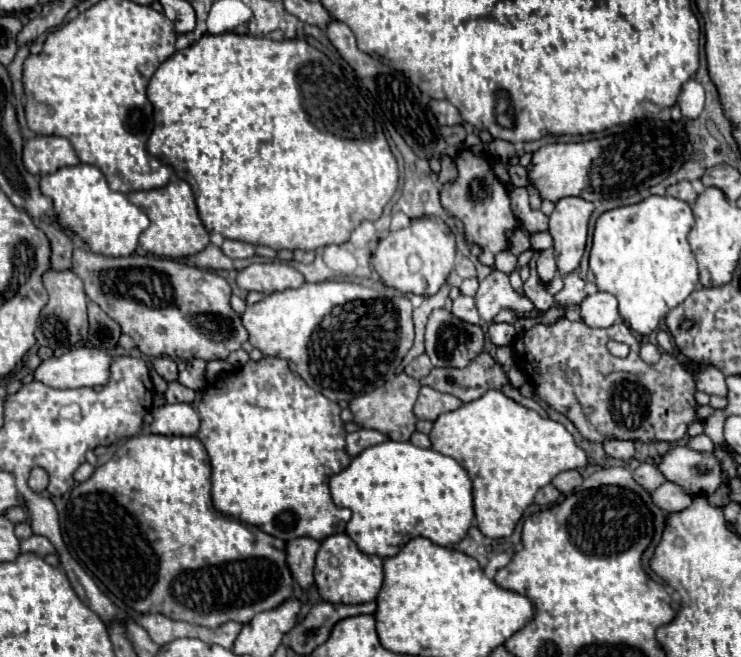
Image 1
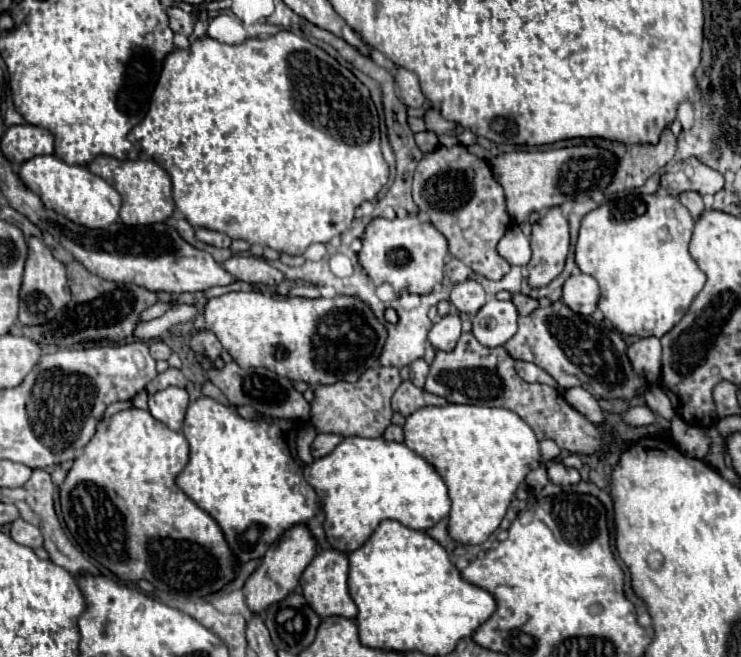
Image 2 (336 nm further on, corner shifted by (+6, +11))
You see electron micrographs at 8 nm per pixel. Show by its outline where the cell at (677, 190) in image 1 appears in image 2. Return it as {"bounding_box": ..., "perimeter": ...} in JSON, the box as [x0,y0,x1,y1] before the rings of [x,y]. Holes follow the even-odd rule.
{"bounding_box":[680,191,704,219],"perimeter":[[[686,191],[686,193],[680,195],[680,201],[682,201],[682,205],[692,213],[694,219],[698,219],[700,213],[704,211],[704,203],[702,203],[702,195],[700,195],[700,193]]]}

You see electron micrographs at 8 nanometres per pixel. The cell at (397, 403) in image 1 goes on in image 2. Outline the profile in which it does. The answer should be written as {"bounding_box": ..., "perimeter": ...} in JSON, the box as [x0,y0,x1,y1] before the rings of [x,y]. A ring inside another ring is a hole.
{"bounding_box":[312,367,402,437],"perimeter":[[[374,367],[374,369],[368,369],[364,371],[364,375],[356,381],[356,383],[346,383],[346,381],[338,381],[334,385],[316,385],[314,387],[314,401],[312,401],[312,425],[316,427],[318,433],[336,433],[336,435],[342,435],[342,437],[352,437],[352,435],[358,435],[358,437],[382,437],[384,429],[390,425],[390,419],[392,419],[392,407],[390,407],[390,399],[396,391],[396,387],[402,383],[402,377],[400,377],[400,371],[394,369],[394,367]]]}

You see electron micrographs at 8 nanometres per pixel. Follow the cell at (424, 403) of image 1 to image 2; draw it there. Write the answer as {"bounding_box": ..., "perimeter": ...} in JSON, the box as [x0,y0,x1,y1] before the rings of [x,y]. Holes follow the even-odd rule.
{"bounding_box":[392,381,442,417],"perimeter":[[[402,381],[402,385],[396,389],[396,393],[392,397],[392,409],[402,413],[404,417],[412,415],[420,407],[440,405],[440,403],[442,403],[440,397],[428,393],[426,389],[418,389],[412,381]]]}

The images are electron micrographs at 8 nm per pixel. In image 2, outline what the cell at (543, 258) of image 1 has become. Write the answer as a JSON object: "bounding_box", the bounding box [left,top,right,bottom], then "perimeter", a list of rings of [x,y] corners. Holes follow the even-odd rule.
{"bounding_box":[498,225,532,265],"perimeter":[[[512,225],[506,235],[498,243],[498,253],[510,263],[510,265],[528,265],[532,257],[530,239],[520,231],[518,225]]]}

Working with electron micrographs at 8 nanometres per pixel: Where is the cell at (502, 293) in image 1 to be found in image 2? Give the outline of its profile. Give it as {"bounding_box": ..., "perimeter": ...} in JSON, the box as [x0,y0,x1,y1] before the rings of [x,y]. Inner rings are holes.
{"bounding_box":[450,279,486,317],"perimeter":[[[468,279],[464,283],[454,285],[450,301],[452,305],[456,305],[456,309],[460,309],[460,313],[468,313],[468,317],[474,317],[486,303],[486,293],[478,281]]]}

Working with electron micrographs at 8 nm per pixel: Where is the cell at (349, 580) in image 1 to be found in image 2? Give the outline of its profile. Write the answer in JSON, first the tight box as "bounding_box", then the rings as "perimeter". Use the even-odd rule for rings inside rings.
{"bounding_box":[300,549,358,619],"perimeter":[[[324,549],[310,561],[306,571],[302,573],[302,579],[300,579],[302,593],[308,601],[308,605],[322,619],[330,617],[330,615],[342,615],[342,617],[354,619],[358,615],[358,607],[352,601],[350,591],[348,591],[348,569],[350,569],[350,563],[344,553],[340,553],[338,549]]]}

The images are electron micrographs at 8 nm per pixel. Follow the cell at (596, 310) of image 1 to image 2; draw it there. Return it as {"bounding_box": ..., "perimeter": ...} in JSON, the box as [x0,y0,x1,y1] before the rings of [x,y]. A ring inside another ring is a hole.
{"bounding_box":[562,275,600,315],"perimeter":[[[572,275],[564,283],[564,295],[562,301],[574,309],[574,313],[582,315],[592,315],[598,307],[598,297],[600,297],[600,287],[594,277],[590,275]]]}

